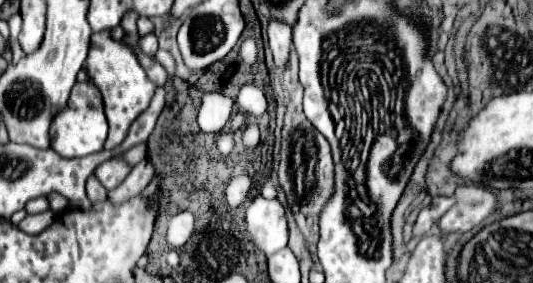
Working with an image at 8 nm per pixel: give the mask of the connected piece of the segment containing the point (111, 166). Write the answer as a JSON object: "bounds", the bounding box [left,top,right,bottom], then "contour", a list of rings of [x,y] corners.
{"bounds":[95,159,131,191],"contour":[[[109,159],[109,161],[103,161],[97,169],[95,169],[95,177],[101,181],[101,185],[107,189],[107,191],[111,191],[111,189],[115,189],[125,177],[127,177],[127,173],[131,171],[131,167],[125,163],[125,161],[121,161],[121,159]]]}

